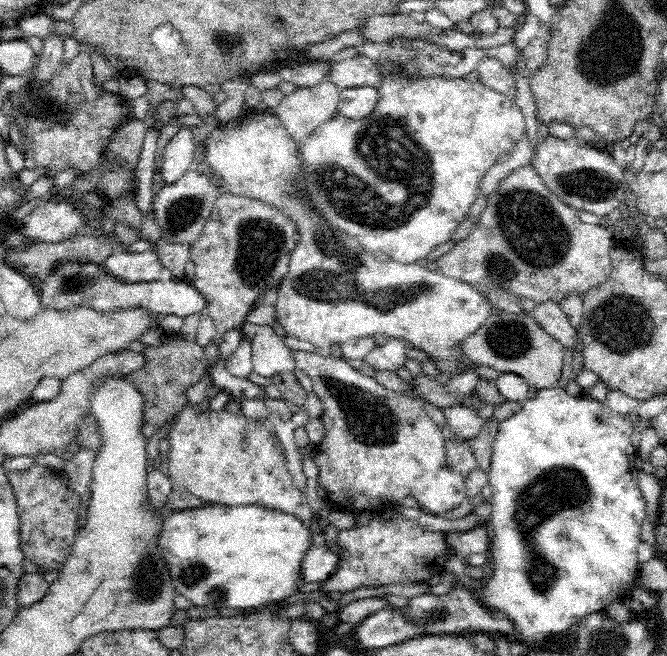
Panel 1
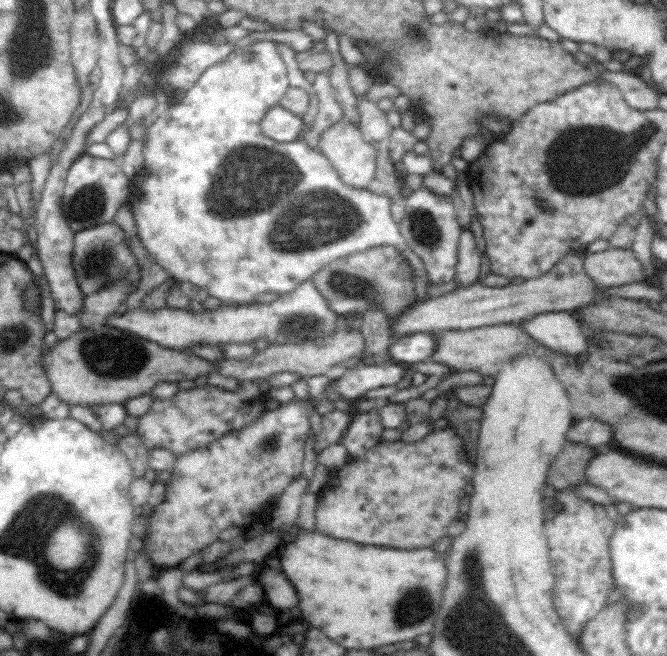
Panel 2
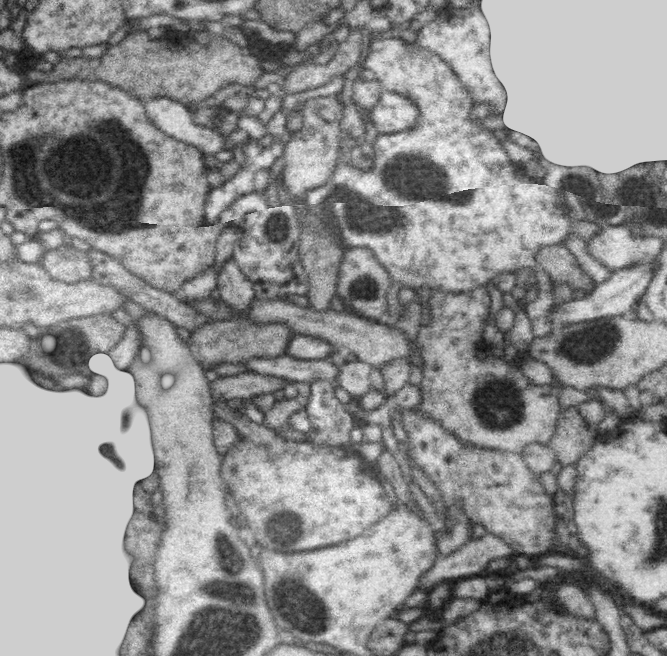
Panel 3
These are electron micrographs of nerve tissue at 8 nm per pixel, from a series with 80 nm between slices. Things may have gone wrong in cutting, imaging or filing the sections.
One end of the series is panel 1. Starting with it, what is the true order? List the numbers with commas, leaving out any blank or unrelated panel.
1, 2, 3

